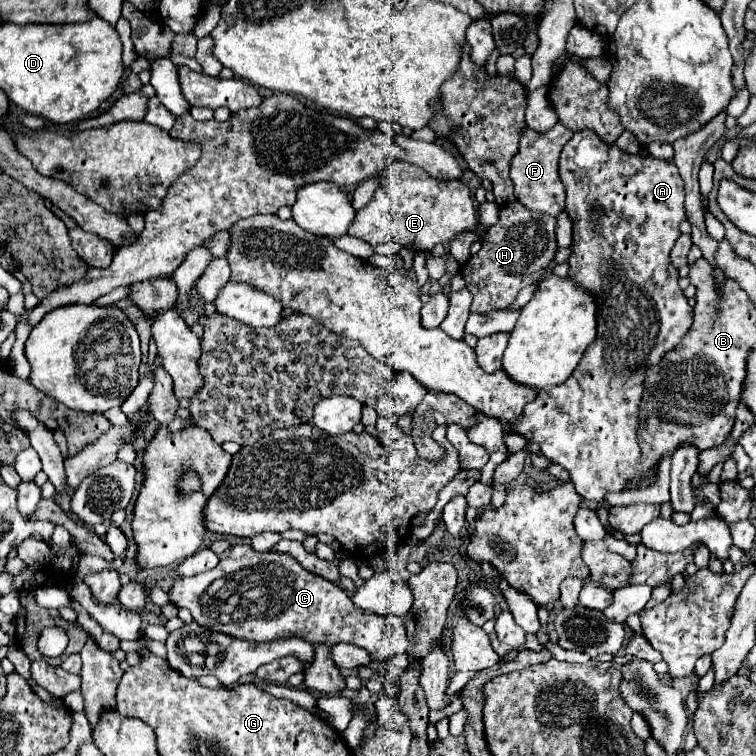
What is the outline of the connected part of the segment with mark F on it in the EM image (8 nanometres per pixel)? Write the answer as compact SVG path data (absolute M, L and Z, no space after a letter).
M561 123L547 133L535 133L527 127L521 131L519 151L511 161L511 181L521 205L551 217L557 217L557 213L565 209L565 185L559 179L559 153L571 137L573 131Z

